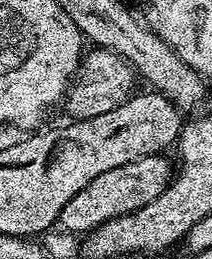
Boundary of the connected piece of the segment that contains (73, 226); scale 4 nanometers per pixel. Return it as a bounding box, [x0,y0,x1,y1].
[58,155,172,235]

